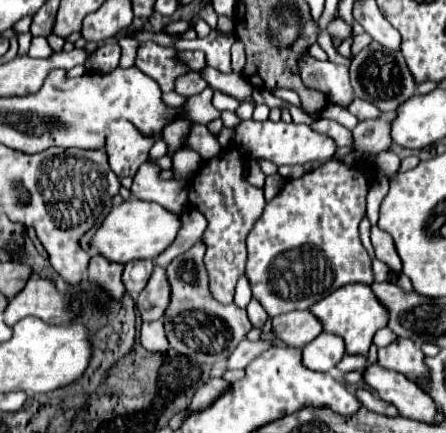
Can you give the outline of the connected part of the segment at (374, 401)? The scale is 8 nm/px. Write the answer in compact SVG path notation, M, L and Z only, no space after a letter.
M355 389L355 395L359 397L359 403L361 403L363 407L367 407L369 411L373 411L373 413L383 413L383 415L387 415L387 417L399 415L397 409L395 409L391 403L383 401L377 393L373 393L373 391L369 391L369 389Z

